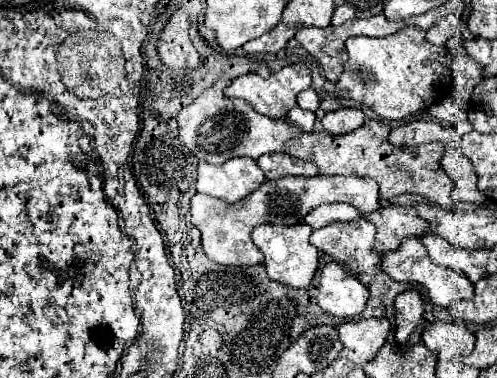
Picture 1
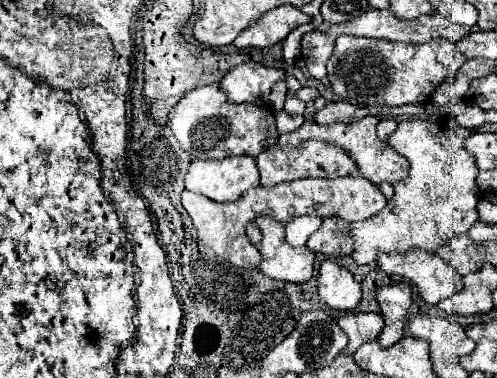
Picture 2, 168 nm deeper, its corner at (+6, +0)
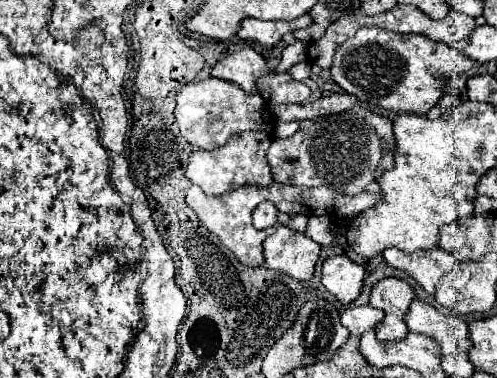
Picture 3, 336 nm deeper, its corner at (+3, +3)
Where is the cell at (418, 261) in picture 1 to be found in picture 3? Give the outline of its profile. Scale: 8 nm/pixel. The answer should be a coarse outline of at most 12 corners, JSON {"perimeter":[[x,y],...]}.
{"perimeter":[[384,249],[390,267],[406,271],[432,295],[456,265],[444,249]]}

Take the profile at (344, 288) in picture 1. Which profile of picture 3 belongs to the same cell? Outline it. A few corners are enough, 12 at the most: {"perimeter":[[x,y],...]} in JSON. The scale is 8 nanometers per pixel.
{"perimeter":[[346,255],[322,265],[322,285],[340,303],[362,291],[364,267]]}

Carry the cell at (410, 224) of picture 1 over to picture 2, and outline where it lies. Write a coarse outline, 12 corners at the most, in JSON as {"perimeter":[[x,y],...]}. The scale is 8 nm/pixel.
{"perimeter":[[399,122],[409,178],[353,222],[353,258],[435,252],[477,220],[473,130]]}

